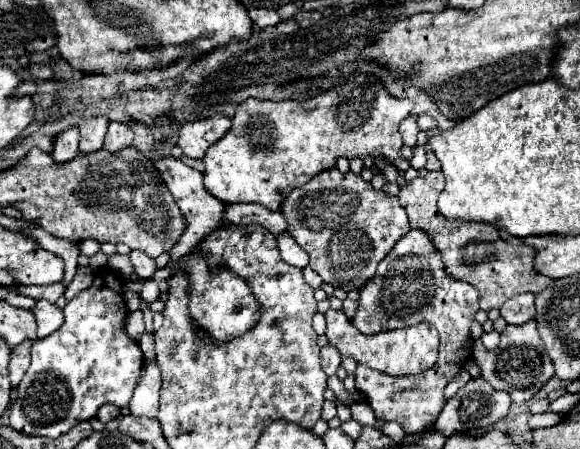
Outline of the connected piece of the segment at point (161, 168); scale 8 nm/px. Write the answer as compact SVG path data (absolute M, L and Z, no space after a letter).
M164 156L164 158L154 160L154 166L156 166L156 170L160 172L166 188L172 192L178 208L182 210L182 214L184 214L184 218L186 218L186 222L188 222L188 228L186 228L184 236L180 238L180 242L178 242L178 244L172 248L172 252L170 252L170 262L168 262L164 268L156 270L149 278L149 280L154 280L154 282L164 282L164 280L170 278L174 264L178 264L178 262L200 242L200 238L206 236L206 232L212 232L214 228L222 226L224 204L218 202L218 198L214 198L214 196L206 190L206 186L204 186L204 176L202 176L198 170L186 166L182 160L176 160L176 158L172 158L172 156Z

